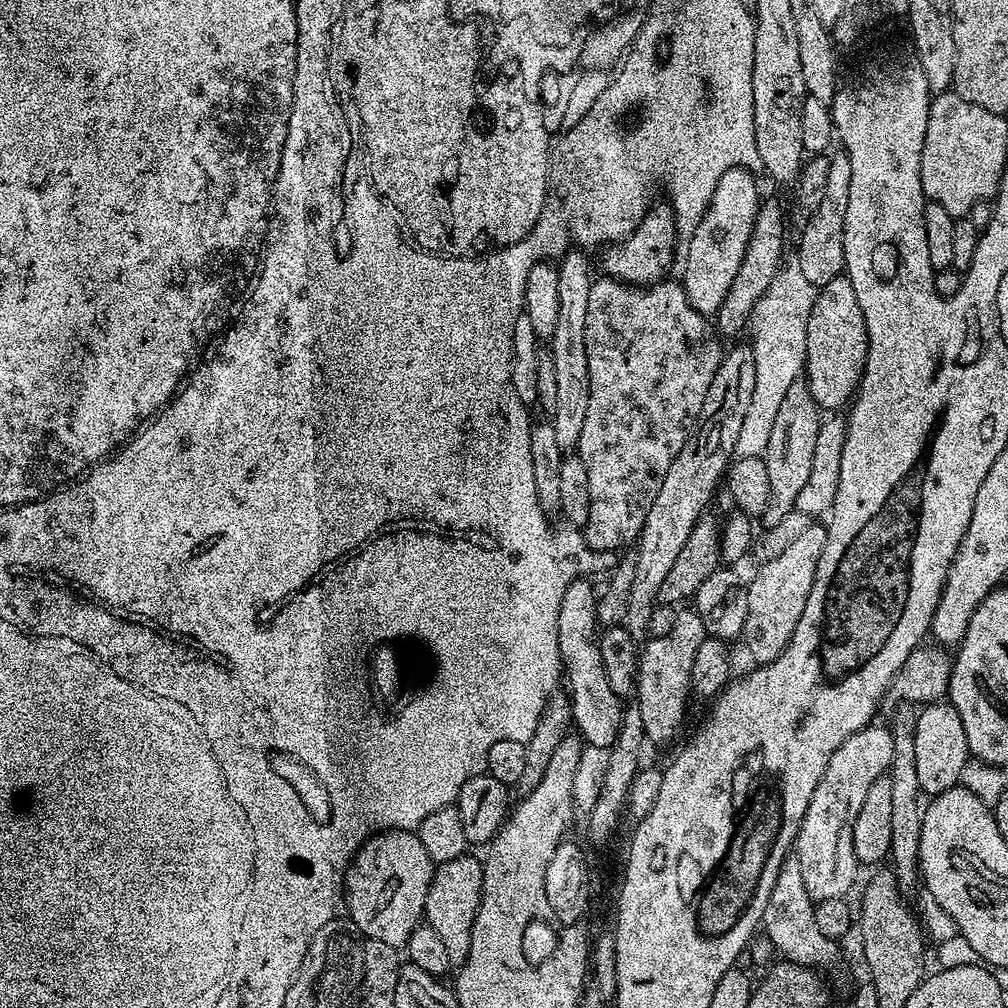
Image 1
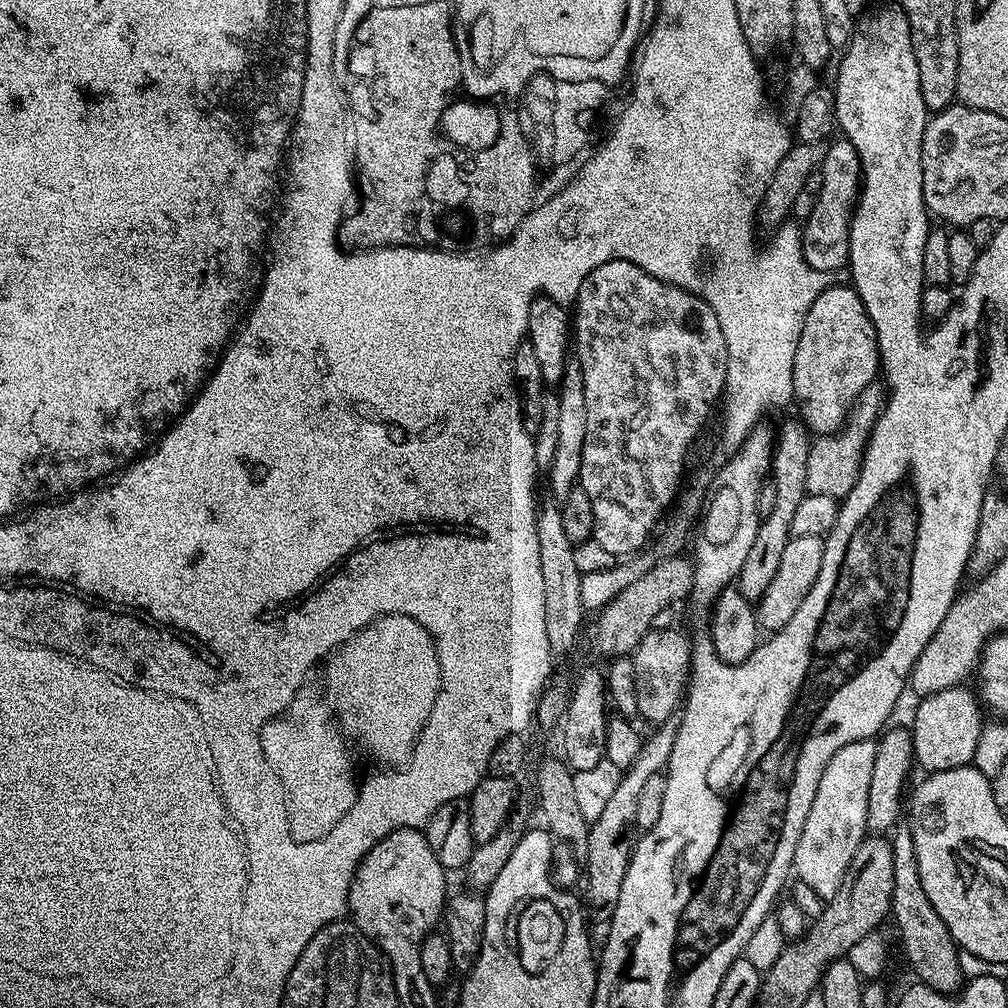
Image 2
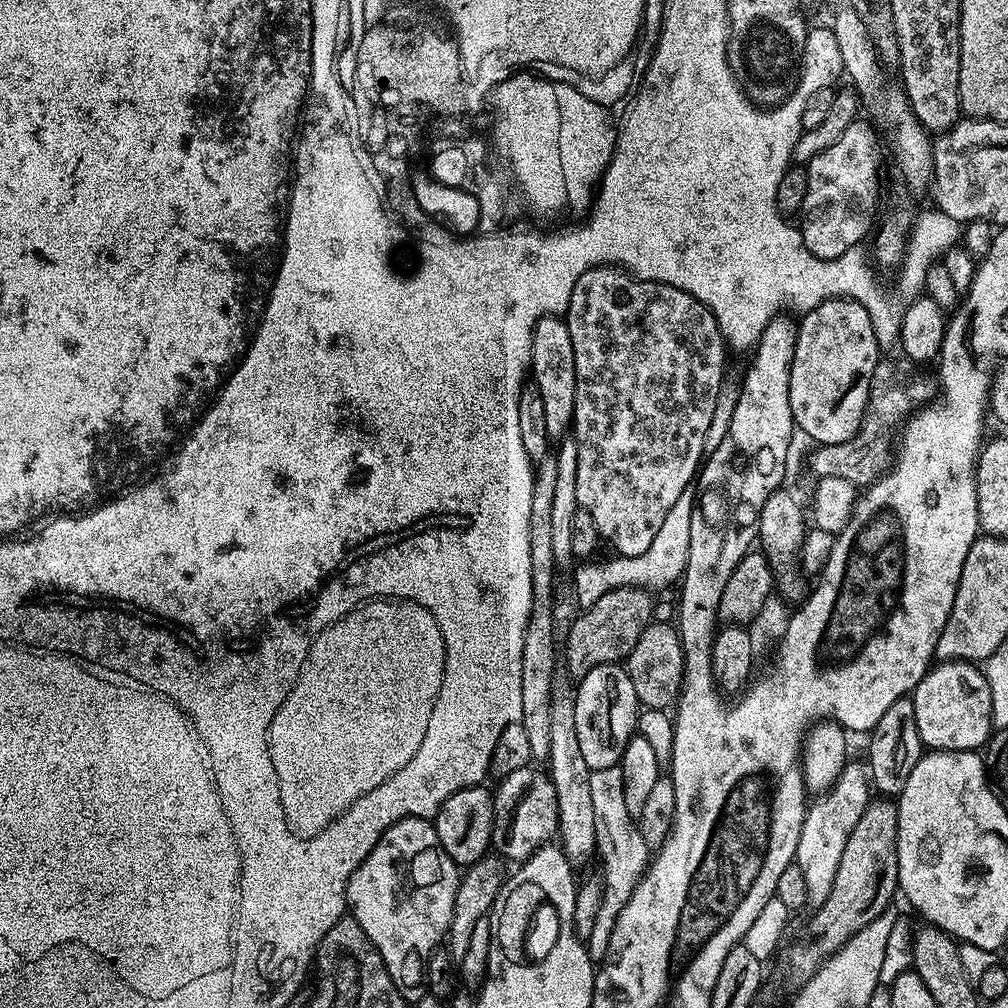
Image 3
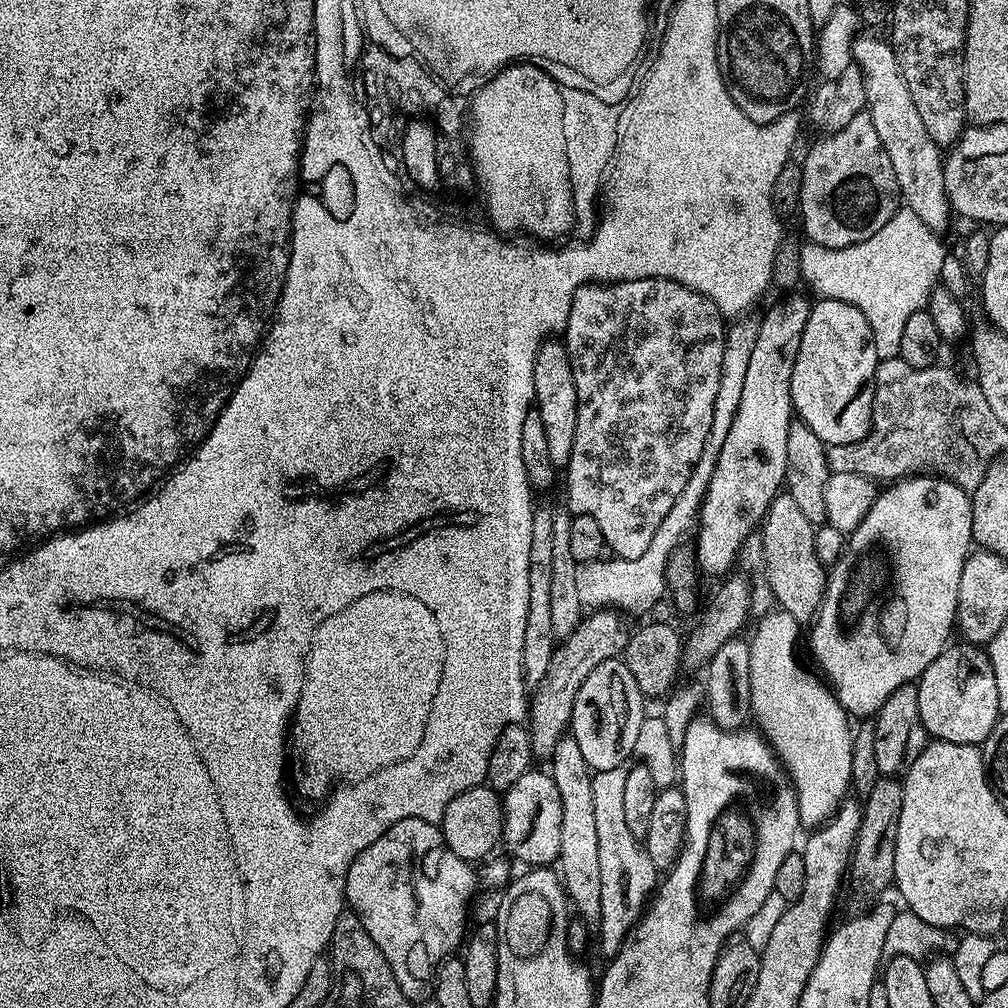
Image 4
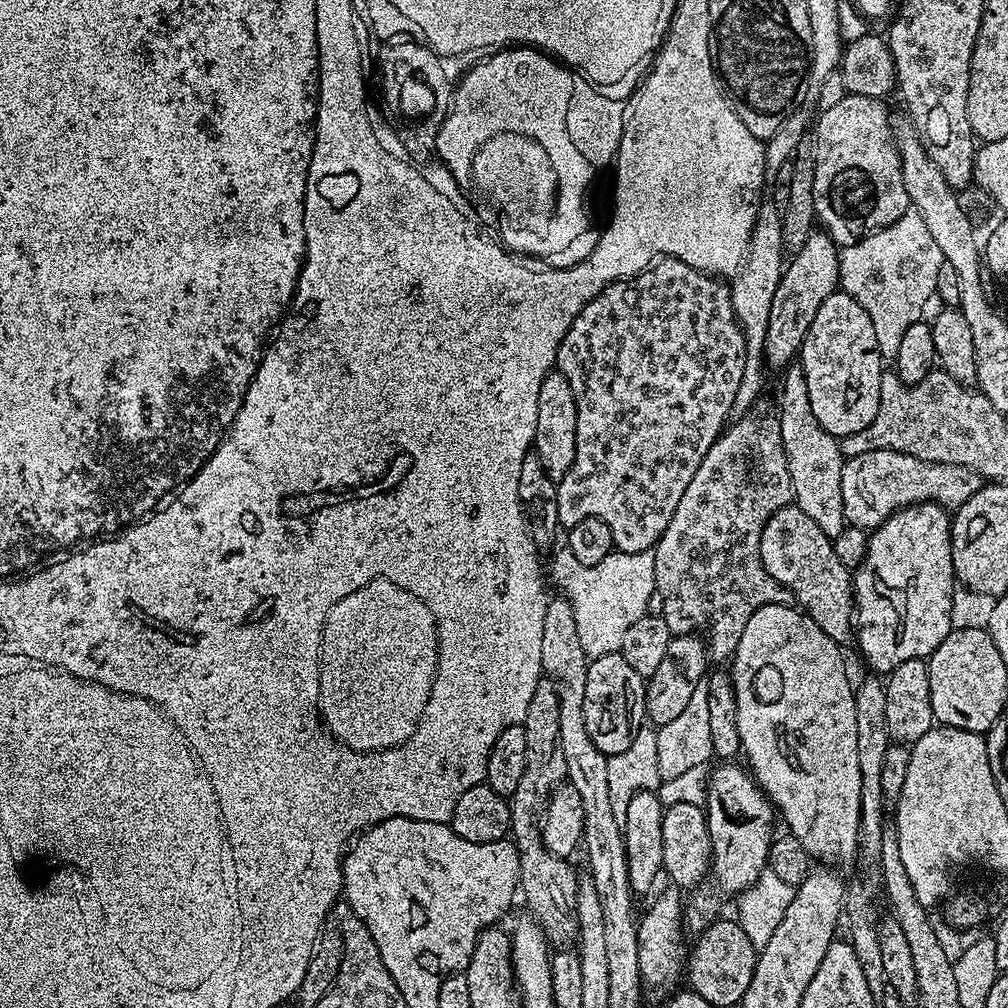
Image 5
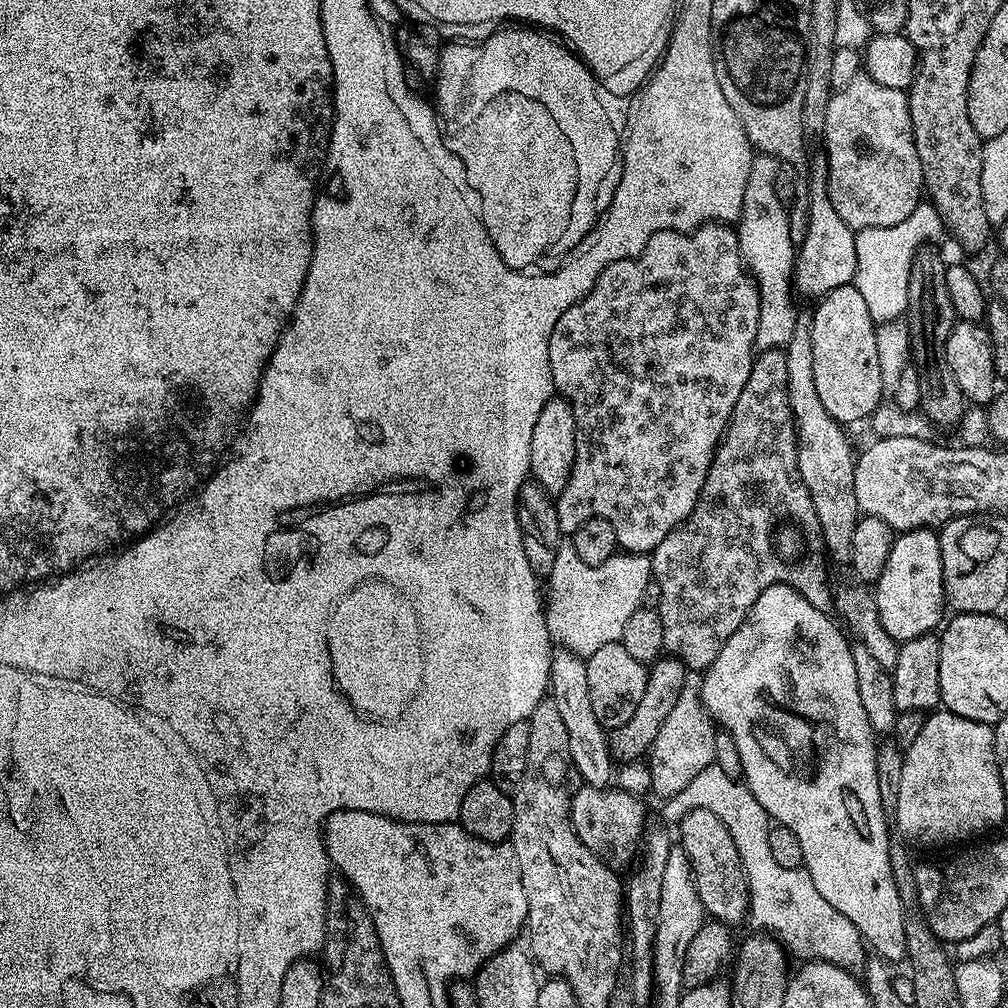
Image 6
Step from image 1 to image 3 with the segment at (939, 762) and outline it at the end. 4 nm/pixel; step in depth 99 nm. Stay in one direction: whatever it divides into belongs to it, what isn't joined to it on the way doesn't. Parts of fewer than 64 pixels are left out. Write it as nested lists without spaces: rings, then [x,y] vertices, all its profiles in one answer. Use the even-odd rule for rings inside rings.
[[[949,660],[935,665],[910,694],[921,745],[934,752],[974,752],[987,745],[994,732],[991,690],[975,663]]]

